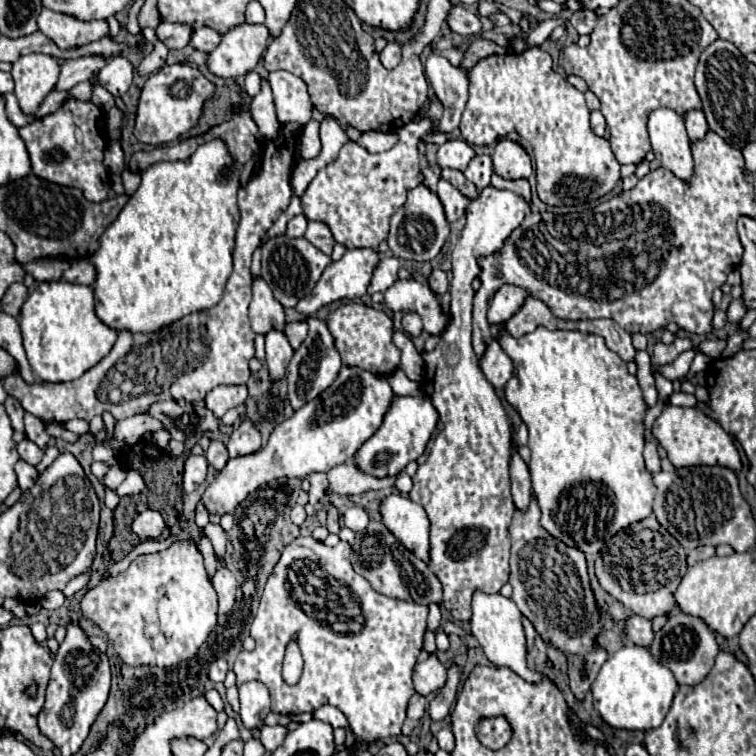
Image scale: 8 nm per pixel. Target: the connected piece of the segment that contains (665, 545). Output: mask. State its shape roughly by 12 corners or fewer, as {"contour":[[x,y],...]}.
{"contour":[[655,515],[595,559],[599,585],[635,615],[675,605],[685,549]]}

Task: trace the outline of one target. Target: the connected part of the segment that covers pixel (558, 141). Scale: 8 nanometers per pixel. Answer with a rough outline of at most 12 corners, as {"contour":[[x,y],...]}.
{"contour":[[539,47],[467,69],[461,135],[511,127],[537,195],[583,205],[619,183],[585,97]]}

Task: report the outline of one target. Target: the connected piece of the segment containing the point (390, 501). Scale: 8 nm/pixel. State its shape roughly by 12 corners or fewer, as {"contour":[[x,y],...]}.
{"contour":[[399,493],[383,499],[385,527],[429,563],[425,509]]}

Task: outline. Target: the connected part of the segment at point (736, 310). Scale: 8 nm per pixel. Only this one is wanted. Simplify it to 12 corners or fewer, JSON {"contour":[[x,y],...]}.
{"contour":[[741,299],[731,301],[727,321],[737,325],[747,307]]}

